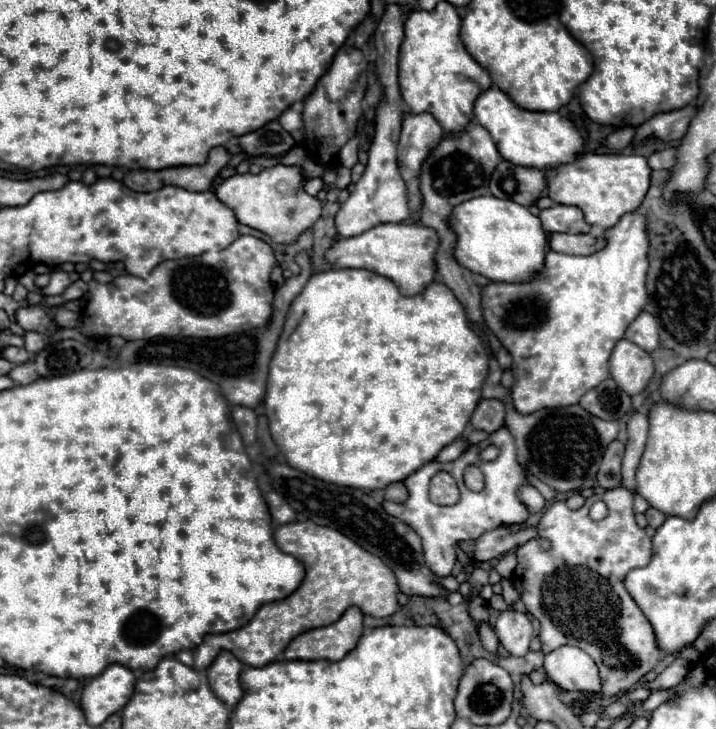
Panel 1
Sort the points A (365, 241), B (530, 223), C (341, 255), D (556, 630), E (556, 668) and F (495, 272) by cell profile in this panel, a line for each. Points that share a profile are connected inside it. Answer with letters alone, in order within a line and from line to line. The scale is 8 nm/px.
A C
B F
D
E

